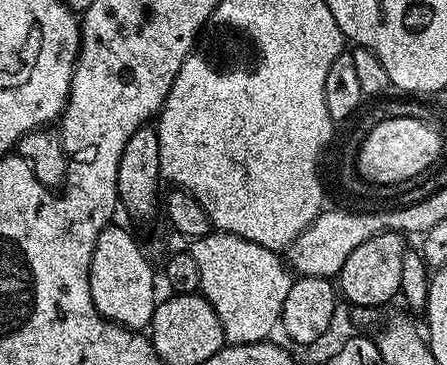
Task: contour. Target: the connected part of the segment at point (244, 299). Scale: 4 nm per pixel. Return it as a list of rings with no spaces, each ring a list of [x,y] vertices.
[[[212,231],[192,240],[189,252],[199,268],[200,294],[215,309],[226,342],[235,345],[268,340],[280,324],[283,303],[294,280],[280,254],[226,231]]]

